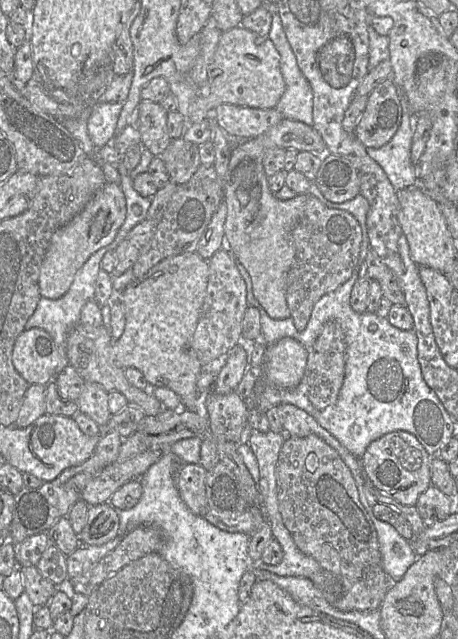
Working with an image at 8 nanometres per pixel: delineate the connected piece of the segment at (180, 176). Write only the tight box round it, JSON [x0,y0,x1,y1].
[159,138,201,185]

